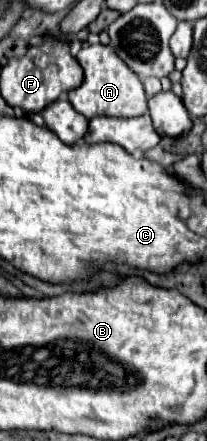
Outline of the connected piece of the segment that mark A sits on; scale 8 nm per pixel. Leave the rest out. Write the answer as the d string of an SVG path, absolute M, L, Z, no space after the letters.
M85 42L77 54L77 62L85 72L85 80L79 88L69 92L69 102L79 114L83 114L85 118L95 118L95 116L133 118L147 114L147 96L139 76L127 70L127 64L123 64L123 60L119 60L119 56L111 52L111 46Z

